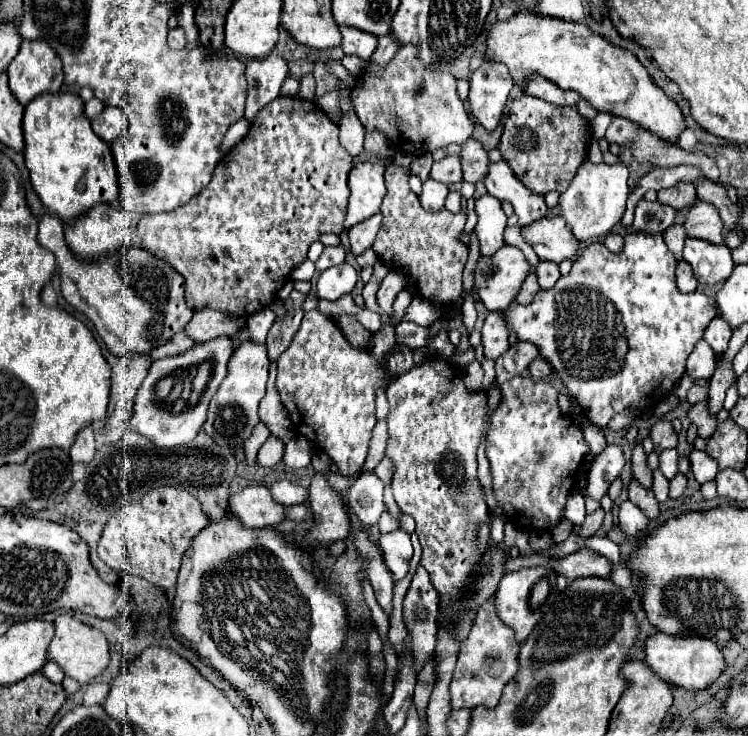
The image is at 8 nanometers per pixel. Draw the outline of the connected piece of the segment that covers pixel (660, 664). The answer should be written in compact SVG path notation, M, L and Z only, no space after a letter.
M655 633L645 643L645 655L649 667L655 673L659 673L661 679L665 679L671 685L685 687L689 691L701 691L711 687L721 675L721 671L727 667L717 643L705 637L701 639L701 637L677 637L677 635Z

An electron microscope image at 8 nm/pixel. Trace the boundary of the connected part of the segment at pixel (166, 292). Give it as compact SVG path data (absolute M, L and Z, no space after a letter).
M47 215L39 221L39 243L57 259L65 301L89 317L107 349L117 357L151 353L175 333L183 331L195 313L183 297L185 279L167 261L151 255L141 245L129 245L125 253L117 253L109 261L85 265L85 261L73 257L61 221Z

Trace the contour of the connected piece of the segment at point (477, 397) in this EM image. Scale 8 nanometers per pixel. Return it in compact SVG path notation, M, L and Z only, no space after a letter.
M431 359L397 377L387 391L387 401L391 405L391 413L387 417L387 455L397 467L393 475L395 503L403 513L415 519L415 533L419 535L419 543L423 547L419 565L429 571L431 583L439 593L439 605L449 613L451 603L455 603L461 593L471 589L473 567L479 563L485 549L491 547L491 513L477 479L477 449L485 431L487 393L469 391L463 383L459 367L449 365L445 359Z

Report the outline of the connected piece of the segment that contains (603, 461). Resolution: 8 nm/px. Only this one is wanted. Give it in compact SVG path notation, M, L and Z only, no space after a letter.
M607 445L591 463L585 483L585 497L591 497L595 501L601 501L601 497L607 493L611 481L619 477L621 469L625 465L623 451L617 445Z

